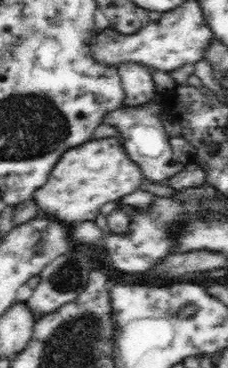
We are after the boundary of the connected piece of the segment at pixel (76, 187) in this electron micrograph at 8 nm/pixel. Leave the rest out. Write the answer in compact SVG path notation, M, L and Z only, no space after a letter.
M113 137L90 140L77 147L68 149L50 171L49 181L35 191L32 200L38 205L40 215L54 217L63 223L72 225L75 222L94 221L101 207L109 201L118 201L124 195L137 191L143 183L140 167L131 161L126 149Z

